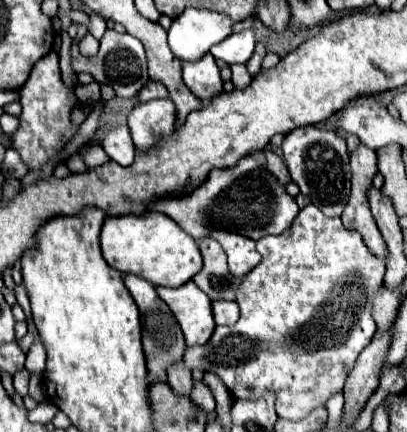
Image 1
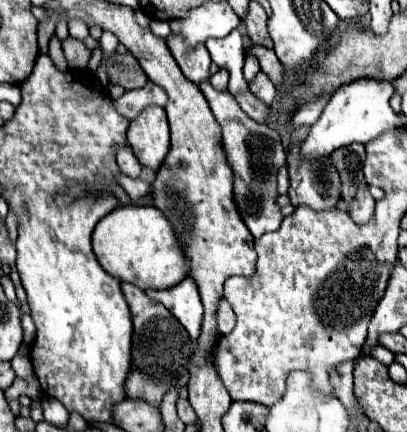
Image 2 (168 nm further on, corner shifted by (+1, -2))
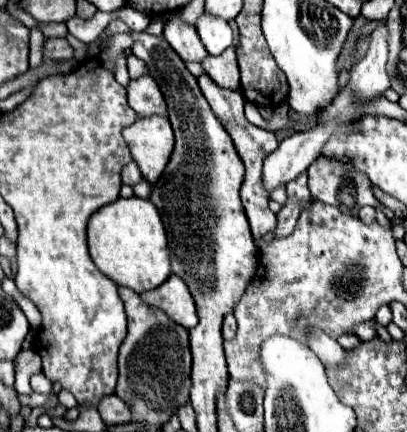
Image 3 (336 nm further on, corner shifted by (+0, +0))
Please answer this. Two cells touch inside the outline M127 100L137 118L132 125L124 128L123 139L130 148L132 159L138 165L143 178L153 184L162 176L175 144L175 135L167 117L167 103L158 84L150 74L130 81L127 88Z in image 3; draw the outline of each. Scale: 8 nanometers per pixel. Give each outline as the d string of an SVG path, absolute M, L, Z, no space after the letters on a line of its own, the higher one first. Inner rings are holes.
M150 74L130 81L127 88L127 100L137 118L152 115L167 116L167 103L163 93Z
M152 115L136 118L132 125L124 128L123 139L143 178L150 184L159 180L175 144L169 117Z

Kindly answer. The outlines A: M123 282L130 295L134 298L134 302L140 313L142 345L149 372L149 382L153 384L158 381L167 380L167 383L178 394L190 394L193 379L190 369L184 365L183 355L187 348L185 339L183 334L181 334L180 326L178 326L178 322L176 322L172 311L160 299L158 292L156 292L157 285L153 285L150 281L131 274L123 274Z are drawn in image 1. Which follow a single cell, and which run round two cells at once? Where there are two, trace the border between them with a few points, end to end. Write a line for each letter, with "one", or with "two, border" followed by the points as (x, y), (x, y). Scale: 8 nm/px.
A: two, border (182, 358), (175, 360), (166, 368), (167, 379)

